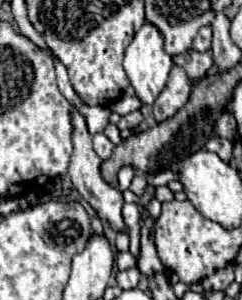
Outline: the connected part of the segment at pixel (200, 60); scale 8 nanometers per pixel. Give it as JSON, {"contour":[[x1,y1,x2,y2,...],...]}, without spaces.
{"contour":[[189,49,187,53,175,55,175,57,173,57,173,63,181,65,181,67,187,71,187,75,189,75,191,81,197,81,197,79,201,79,201,77,211,69,211,65,213,65,213,55,211,55,211,51,199,53,199,51,195,51,195,49]]}

